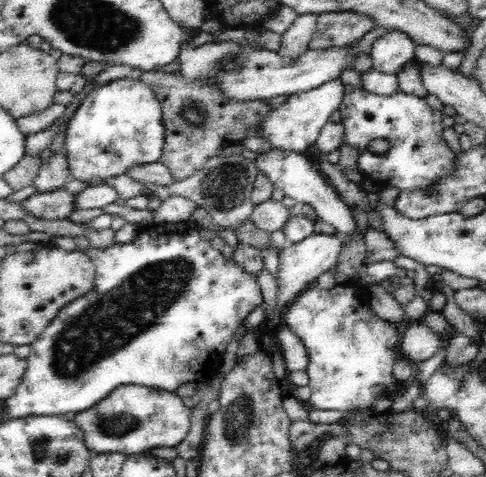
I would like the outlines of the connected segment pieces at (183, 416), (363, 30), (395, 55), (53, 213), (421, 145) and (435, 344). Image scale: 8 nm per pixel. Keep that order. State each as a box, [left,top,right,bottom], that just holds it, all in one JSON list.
[[73,385,191,455],[309,12,376,48],[369,30,416,74],[20,186,76,220],[339,84,458,192],[398,321,442,364]]

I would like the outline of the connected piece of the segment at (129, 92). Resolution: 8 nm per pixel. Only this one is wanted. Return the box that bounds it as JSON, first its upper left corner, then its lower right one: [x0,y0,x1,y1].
[63,73,165,187]

